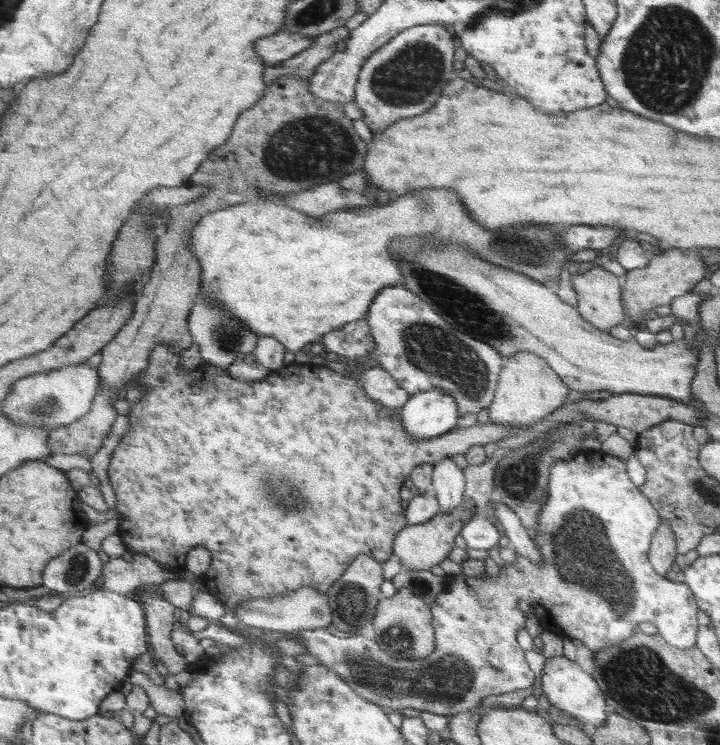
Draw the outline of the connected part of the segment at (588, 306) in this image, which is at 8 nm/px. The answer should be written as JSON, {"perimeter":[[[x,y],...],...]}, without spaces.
{"perimeter":[[[601,266],[571,276],[577,294],[577,309],[584,320],[608,332],[617,324],[626,324],[625,307],[621,300],[624,289],[616,275]]]}

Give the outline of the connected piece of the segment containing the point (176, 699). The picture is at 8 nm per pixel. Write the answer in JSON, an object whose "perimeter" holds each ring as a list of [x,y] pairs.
{"perimeter":[[[132,669],[128,677],[134,685],[143,686],[150,695],[154,709],[158,714],[165,714],[174,720],[182,716],[185,702],[182,693],[178,689],[167,688],[166,685],[158,685],[149,674]]]}

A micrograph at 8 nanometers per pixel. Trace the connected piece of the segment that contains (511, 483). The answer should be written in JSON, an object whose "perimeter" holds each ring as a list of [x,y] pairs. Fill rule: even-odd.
{"perimeter":[[[572,421],[566,425],[560,425],[547,435],[540,434],[535,440],[525,447],[519,447],[507,452],[498,462],[495,470],[495,483],[492,501],[503,502],[518,516],[522,528],[532,533],[540,526],[541,508],[545,506],[549,493],[549,470],[558,464],[558,460],[578,456],[584,442],[584,434],[588,435],[594,430],[594,421]]]}

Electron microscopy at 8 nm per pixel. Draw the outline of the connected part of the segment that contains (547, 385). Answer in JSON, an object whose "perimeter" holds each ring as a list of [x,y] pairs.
{"perimeter":[[[515,352],[505,359],[498,377],[494,400],[490,403],[490,424],[504,428],[528,428],[553,415],[568,399],[570,389],[541,356],[531,352]]]}

